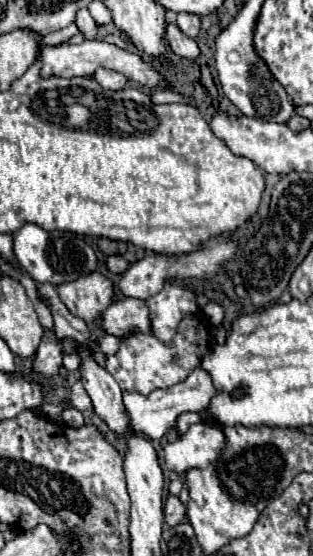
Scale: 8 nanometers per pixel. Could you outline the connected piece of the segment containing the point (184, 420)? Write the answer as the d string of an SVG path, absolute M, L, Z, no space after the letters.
M184 413L184 415L180 415L178 421L176 421L176 431L178 431L178 433L184 433L184 431L188 429L188 425L198 423L198 421L202 419L202 415L204 415L204 413Z

